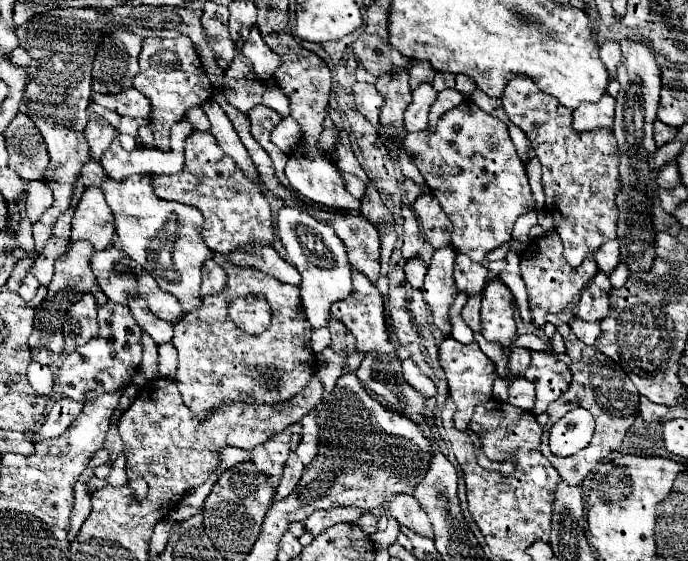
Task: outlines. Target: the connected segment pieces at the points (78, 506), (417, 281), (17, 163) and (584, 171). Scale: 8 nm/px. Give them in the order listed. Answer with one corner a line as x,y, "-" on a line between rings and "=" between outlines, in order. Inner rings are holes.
78,481
78,483
74,483
72,489
74,489
74,507
72,507
72,513
70,513
70,531
68,531
68,541
72,541
72,539
78,535
82,523
86,521
86,517
90,515
90,509
92,509
88,487
86,487
84,483
=
414,257
410,261
406,261
404,265
404,273
406,273
406,279
412,287
416,289
422,289
422,281
424,281
424,275
426,275
426,265
420,257
=
16,113
14,121
4,131
6,145
8,145
8,167
14,169
22,179
44,179
44,171
48,169
48,151
46,143
42,141
42,135
38,127
32,123
32,119
24,113
=
514,77
508,83
502,105
508,119
526,133
542,163
546,211
554,219
566,261
578,267
606,241
616,239
618,207
614,205
614,197
618,195
618,147
614,133
612,129
574,133
572,111
562,107
558,99
542,93
528,77
-
532,125
538,125
538,131
534,131

